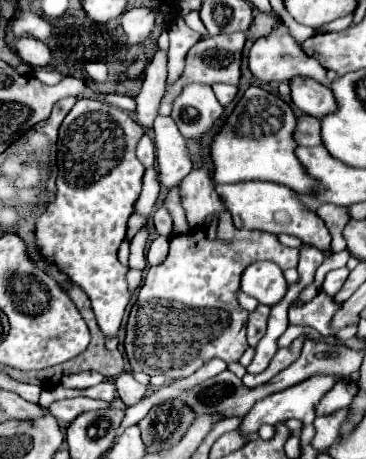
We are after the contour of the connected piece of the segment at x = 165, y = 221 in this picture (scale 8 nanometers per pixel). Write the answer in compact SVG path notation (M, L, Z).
M164 205L158 207L158 211L154 213L154 227L158 235L164 235L164 237L172 235L172 215L168 213L168 209L164 209Z

